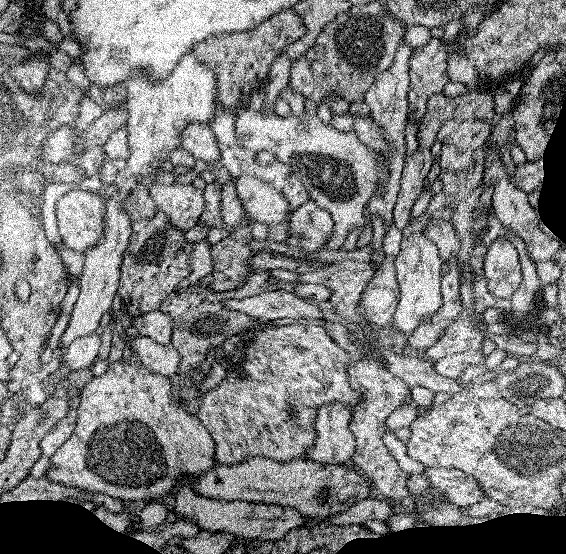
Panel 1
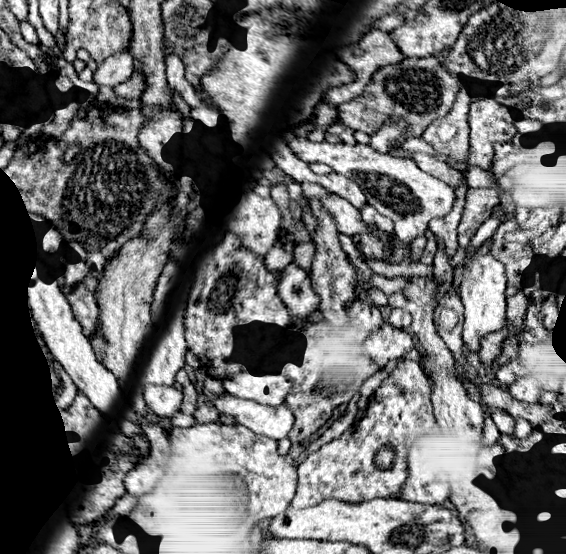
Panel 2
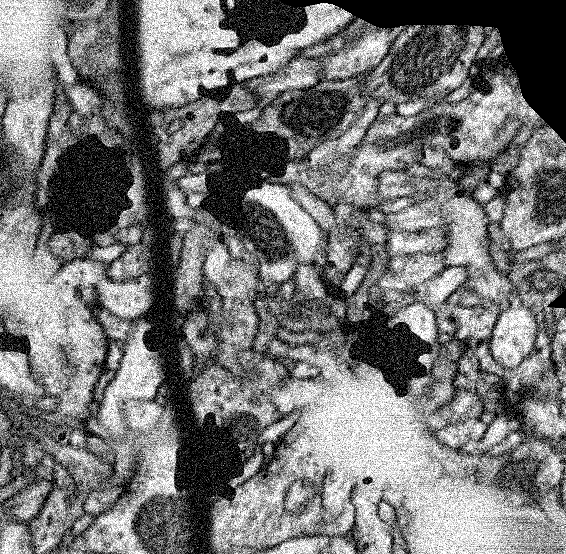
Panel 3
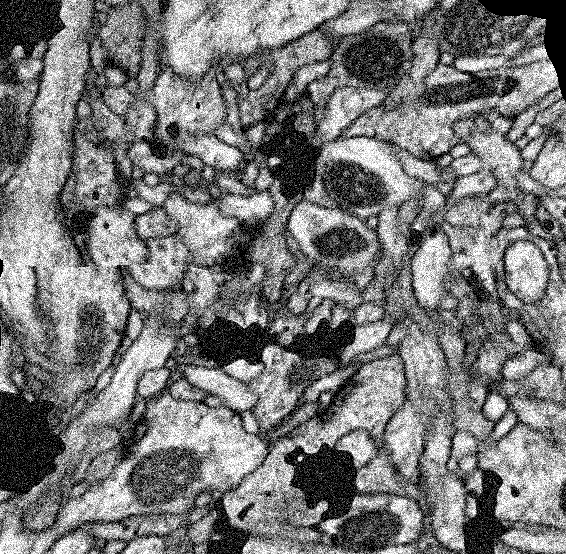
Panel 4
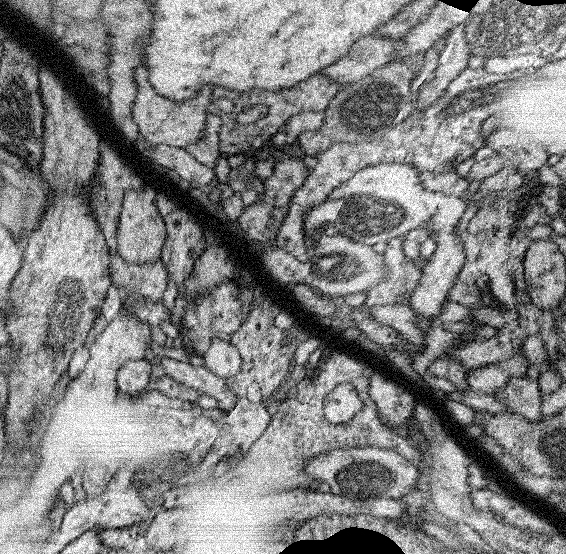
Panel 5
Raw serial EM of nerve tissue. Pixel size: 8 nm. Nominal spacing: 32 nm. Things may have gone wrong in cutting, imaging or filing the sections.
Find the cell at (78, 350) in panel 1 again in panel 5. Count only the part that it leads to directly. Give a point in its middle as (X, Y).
(136, 377)

